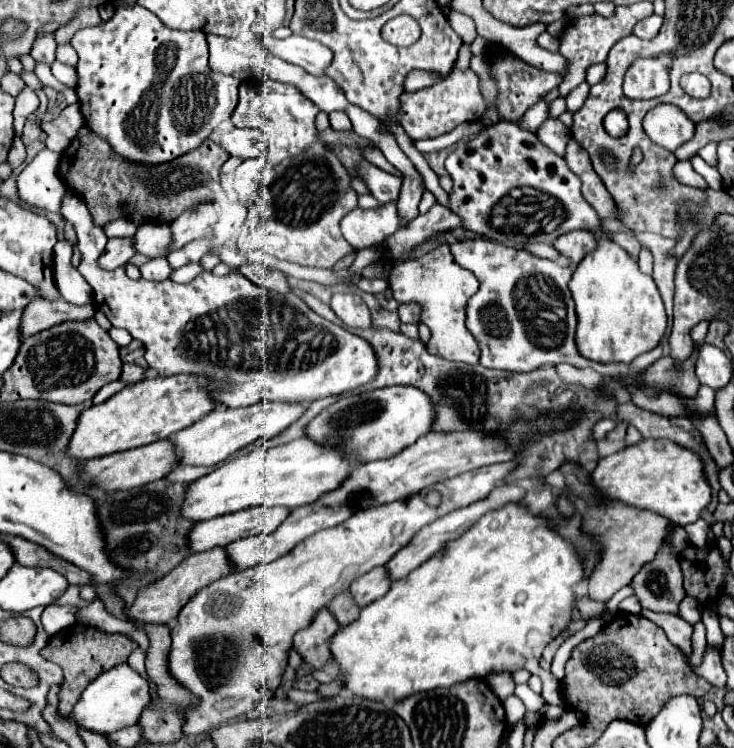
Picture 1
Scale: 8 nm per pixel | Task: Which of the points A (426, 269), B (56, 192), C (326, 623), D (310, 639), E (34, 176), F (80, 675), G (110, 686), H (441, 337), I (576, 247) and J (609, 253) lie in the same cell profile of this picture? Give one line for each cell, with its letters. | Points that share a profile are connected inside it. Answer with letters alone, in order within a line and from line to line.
A H
B E
C D
F
G
I
J

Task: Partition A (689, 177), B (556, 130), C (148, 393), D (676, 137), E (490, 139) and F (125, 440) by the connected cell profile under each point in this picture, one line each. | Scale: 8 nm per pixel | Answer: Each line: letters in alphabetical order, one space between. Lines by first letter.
A
B
C F
D
E

